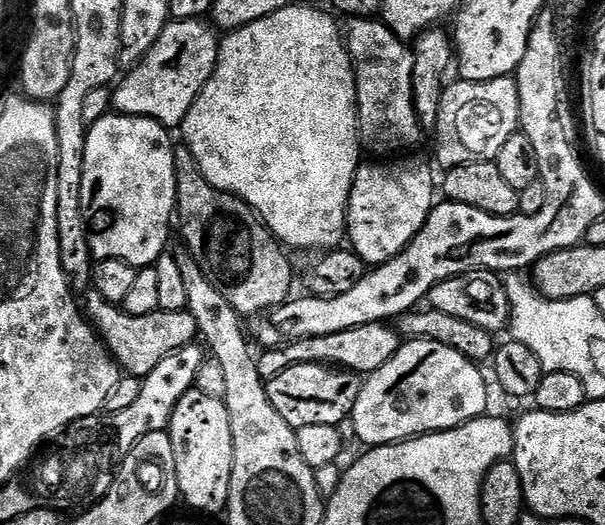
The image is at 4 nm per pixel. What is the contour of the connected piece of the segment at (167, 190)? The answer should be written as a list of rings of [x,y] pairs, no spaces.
[[[110,112],[97,123],[89,126],[87,136],[87,152],[83,156],[83,188],[81,189],[81,204],[84,207],[85,228],[89,231],[89,251],[97,262],[103,260],[123,260],[138,268],[149,268],[156,263],[162,254],[166,253],[169,242],[169,225],[174,225],[177,209],[177,165],[175,164],[175,142],[169,139],[170,131],[162,126],[156,118],[136,118],[130,114]]]

